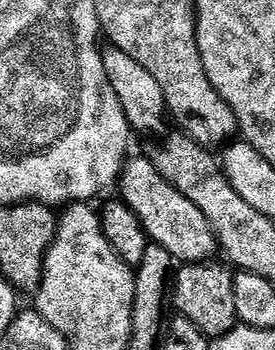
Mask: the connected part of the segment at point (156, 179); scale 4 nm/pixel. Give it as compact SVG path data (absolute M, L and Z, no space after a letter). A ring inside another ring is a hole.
M130 158L125 161L120 177L121 188L121 199L134 212L147 237L153 243L155 240L168 255L175 256L178 262L187 264L200 264L213 257L210 255L213 254L214 248L216 252L216 237L208 218L204 218L204 214L200 214L200 210L192 206L188 198L184 198L181 190L163 178L149 158Z

